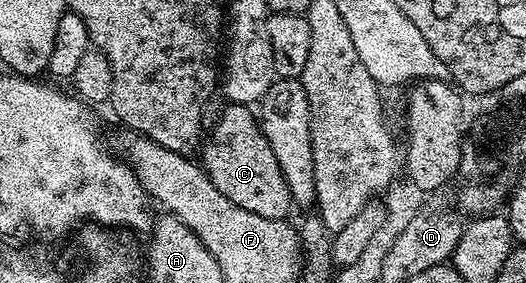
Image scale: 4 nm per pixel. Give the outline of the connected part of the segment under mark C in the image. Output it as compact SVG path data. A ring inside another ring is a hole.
M229 102L225 107L220 120L212 127L212 139L205 138L202 143L205 173L214 181L218 193L230 197L234 205L242 205L242 209L250 209L250 213L258 213L258 217L288 219L288 210L294 207L290 189L270 142L263 135L259 118L248 105Z

